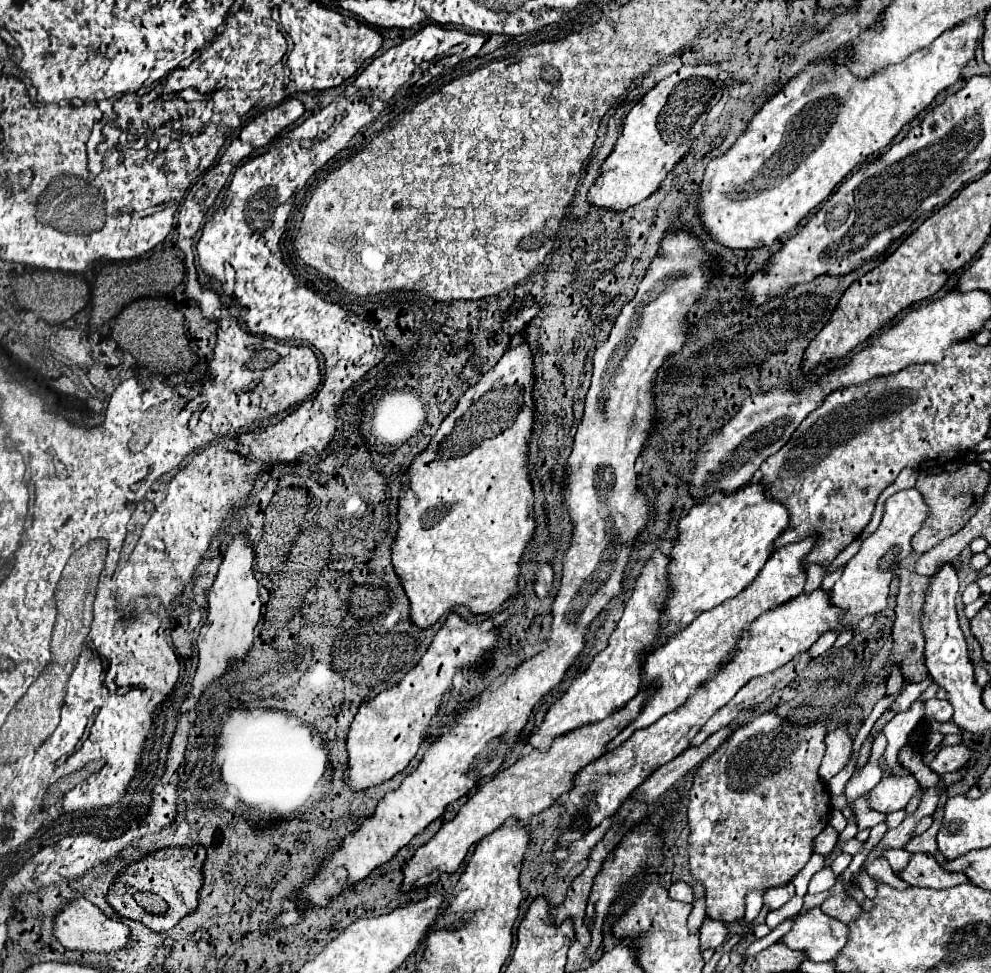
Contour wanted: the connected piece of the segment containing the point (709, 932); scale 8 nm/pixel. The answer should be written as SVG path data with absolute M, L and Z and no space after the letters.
M705 919L701 931L699 931L699 939L701 939L701 951L707 949L717 949L723 945L723 941L727 939L727 927L721 921L713 921L713 919Z

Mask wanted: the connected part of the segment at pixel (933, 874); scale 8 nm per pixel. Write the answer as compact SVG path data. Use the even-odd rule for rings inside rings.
M931 853L911 855L907 869L899 877L909 885L931 889L951 889L961 883L971 883L969 877L965 877L963 873L949 873L943 867L939 867L939 863Z

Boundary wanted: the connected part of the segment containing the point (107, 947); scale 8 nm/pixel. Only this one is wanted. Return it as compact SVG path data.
M75 899L55 917L55 937L61 941L65 949L81 951L81 953L113 953L129 945L131 931L127 925L109 919L97 905L89 903L87 899Z

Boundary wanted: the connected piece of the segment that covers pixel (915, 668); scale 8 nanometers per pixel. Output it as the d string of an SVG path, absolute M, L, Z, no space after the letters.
M899 568L897 572L899 592L893 623L893 655L891 655L891 665L893 663L901 663L903 677L911 679L913 683L917 683L917 681L923 681L927 677L927 667L921 661L923 645L925 645L923 631L921 631L921 617L923 617L923 593L927 593L929 577L920 576L915 572L907 572L906 568Z

